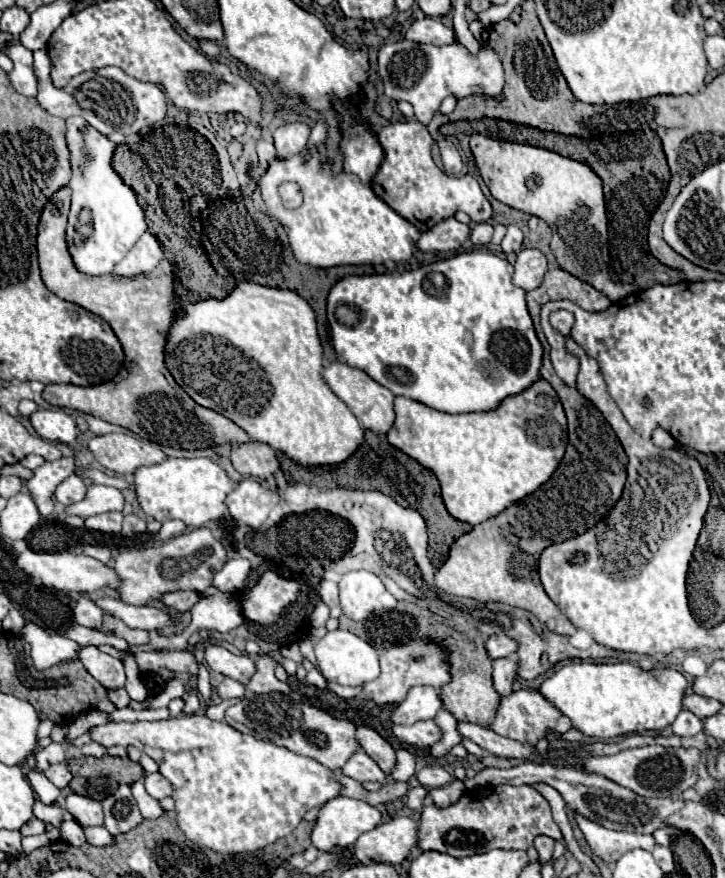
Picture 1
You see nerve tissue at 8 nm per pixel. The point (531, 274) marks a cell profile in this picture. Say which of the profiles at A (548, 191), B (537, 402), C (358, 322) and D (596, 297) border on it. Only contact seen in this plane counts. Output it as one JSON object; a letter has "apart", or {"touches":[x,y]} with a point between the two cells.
{"A":{"touches":[547,259]},"B":"apart","C":{"touches":[512,280]},"D":{"touches":[540,284]}}

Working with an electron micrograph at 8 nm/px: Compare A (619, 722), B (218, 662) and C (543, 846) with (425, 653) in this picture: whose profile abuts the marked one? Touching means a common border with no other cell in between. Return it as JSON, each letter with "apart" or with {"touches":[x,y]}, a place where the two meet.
{"A":"apart","B":"apart","C":"apart"}

